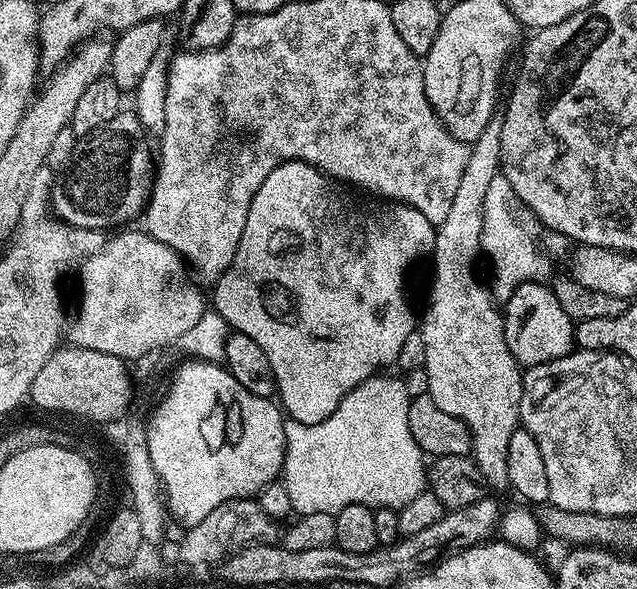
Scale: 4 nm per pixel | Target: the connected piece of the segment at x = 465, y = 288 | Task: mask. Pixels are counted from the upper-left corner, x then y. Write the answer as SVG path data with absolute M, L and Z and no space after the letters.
M495 117L490 120L490 124L480 133L480 137L476 137L476 141L470 144L470 152L468 153L468 165L464 165L464 173L460 177L460 186L456 188L456 197L452 197L452 205L448 208L448 217L444 217L442 223L437 224L434 232L434 245L432 248L432 256L434 255L434 280L430 283L430 304L426 307L426 316L420 319L420 334L424 341L424 349L426 350L426 361L424 368L428 375L428 389L432 397L432 401L436 401L436 405L440 405L440 409L444 409L444 413L452 413L452 417L459 419L465 427L470 430L470 451L476 466L482 474L482 482L487 488L490 487L494 491L506 491L510 486L508 481L508 441L512 437L514 431L520 427L520 397L522 396L522 376L523 368L512 357L512 353L506 344L506 330L502 328L504 318L503 312L496 306L496 302L491 295L491 288L485 283L482 284L478 280L478 275L474 272L474 258L480 255L481 248L481 227L482 227L482 210L485 207L485 193L488 191L488 185L491 184L492 177L500 174L502 162L500 161L500 129L502 128L501 118Z

